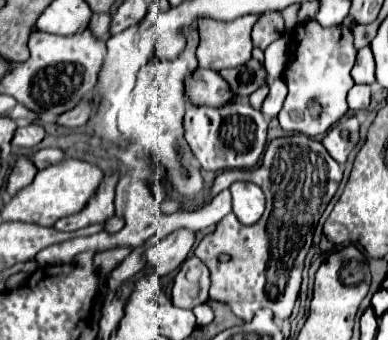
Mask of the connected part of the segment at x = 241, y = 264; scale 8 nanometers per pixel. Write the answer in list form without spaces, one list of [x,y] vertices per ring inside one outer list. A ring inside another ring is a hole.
[[[293,134],[285,138],[277,138],[267,144],[263,160],[259,168],[255,170],[227,170],[221,172],[215,178],[215,184],[211,187],[211,195],[215,197],[225,188],[228,189],[233,182],[253,182],[257,184],[265,196],[267,196],[267,210],[264,211],[261,220],[253,226],[245,226],[241,222],[219,222],[215,226],[215,232],[205,236],[199,246],[195,248],[197,258],[211,270],[211,290],[209,298],[211,300],[221,300],[231,306],[231,310],[245,322],[253,320],[253,314],[261,308],[273,310],[273,316],[277,320],[285,320],[291,316],[295,302],[299,298],[301,290],[301,274],[303,274],[303,262],[305,256],[311,248],[313,240],[313,230],[329,204],[329,200],[335,196],[339,184],[343,178],[341,166],[327,154],[323,144],[315,138],[303,136],[303,134]],[[227,254],[229,260],[221,262],[219,256]]]

